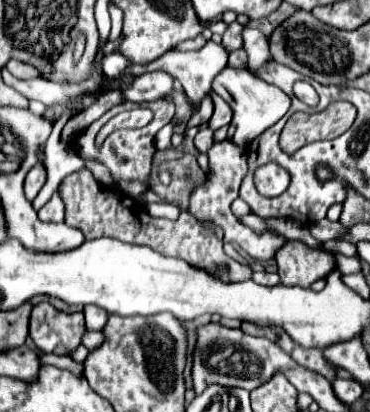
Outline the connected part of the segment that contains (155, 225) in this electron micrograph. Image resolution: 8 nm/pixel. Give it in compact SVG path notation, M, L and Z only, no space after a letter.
M83 167L69 177L63 179L59 185L63 203L65 203L65 223L69 227L75 227L85 233L85 239L97 239L97 237L113 237L123 243L135 243L135 245L147 245L167 257L177 257L187 261L189 265L195 265L199 269L207 269L207 273L219 277L221 281L249 281L251 279L251 267L243 265L223 251L223 241L217 239L215 231L207 225L201 225L191 213L181 213L177 221L167 219L155 219L151 217L141 203L135 203L125 193L119 193L115 187L105 187L97 183L93 173Z

